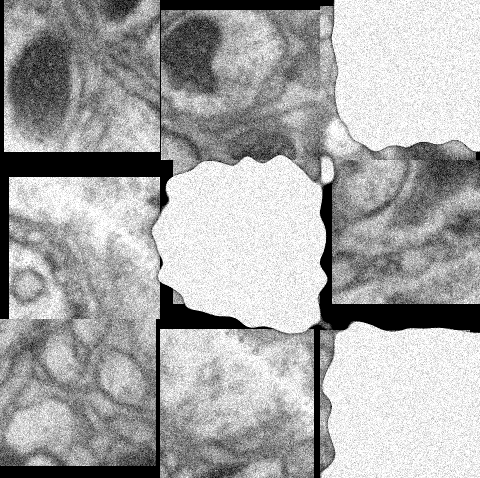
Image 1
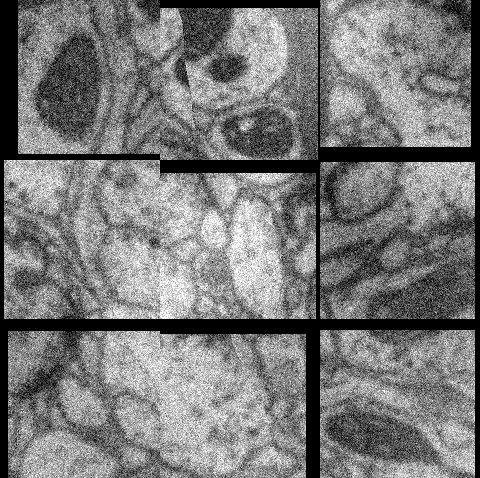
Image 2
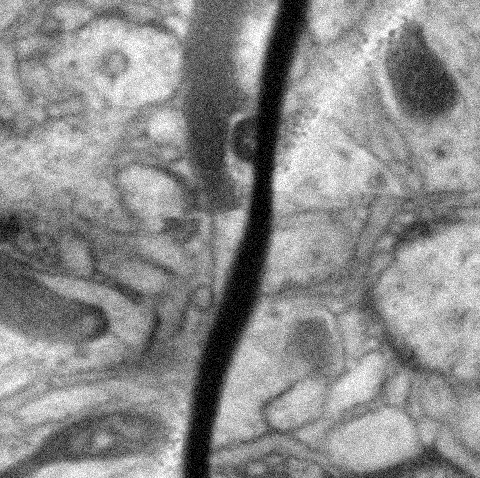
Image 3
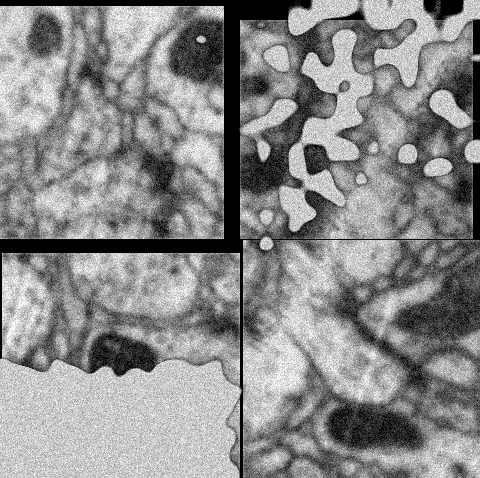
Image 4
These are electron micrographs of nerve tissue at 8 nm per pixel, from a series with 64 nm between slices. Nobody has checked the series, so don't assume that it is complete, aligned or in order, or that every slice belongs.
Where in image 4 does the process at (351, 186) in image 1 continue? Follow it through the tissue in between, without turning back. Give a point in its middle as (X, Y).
(382, 204)

